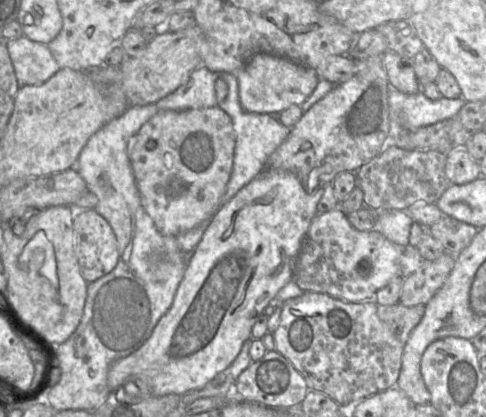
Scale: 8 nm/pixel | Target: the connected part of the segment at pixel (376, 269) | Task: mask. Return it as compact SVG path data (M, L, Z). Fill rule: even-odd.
M339 208L327 211L325 213L317 213L302 241L299 254L295 263L295 272L293 279L295 283L304 291L317 292L328 294L336 299L341 299L348 302L365 302L374 301L378 290L386 286L394 277L399 275L399 249L404 246L397 246L388 238L386 238L379 230L373 229L370 231L359 231L355 229L348 221L347 215Z

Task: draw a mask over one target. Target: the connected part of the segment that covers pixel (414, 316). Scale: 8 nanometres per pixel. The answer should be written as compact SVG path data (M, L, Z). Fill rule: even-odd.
M401 303L378 305L377 315L403 344L425 313L425 305L404 306Z

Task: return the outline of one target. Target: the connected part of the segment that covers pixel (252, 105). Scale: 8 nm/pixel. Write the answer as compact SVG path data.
M267 53L252 56L235 75L242 108L252 113L268 114L280 113L292 105L300 106L313 93L320 80L315 69Z

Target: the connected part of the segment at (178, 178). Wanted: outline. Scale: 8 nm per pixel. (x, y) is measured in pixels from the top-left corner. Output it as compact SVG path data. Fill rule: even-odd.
M217 107L160 111L129 140L127 152L142 206L161 234L176 237L212 217L230 178L234 149L231 118Z

